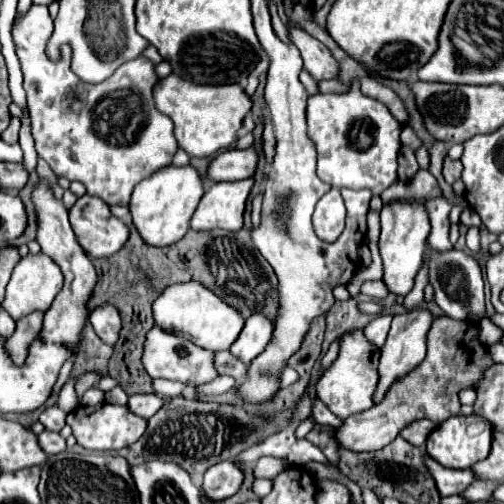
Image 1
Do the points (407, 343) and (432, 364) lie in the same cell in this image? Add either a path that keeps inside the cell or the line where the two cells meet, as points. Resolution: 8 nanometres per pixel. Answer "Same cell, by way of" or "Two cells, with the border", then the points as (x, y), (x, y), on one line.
Two cells, with the border (376, 404), (383, 400), (385, 393), (395, 382), (395, 379), (405, 376), (406, 372), (409, 372), (423, 362), (427, 354), (428, 334), (434, 320)

